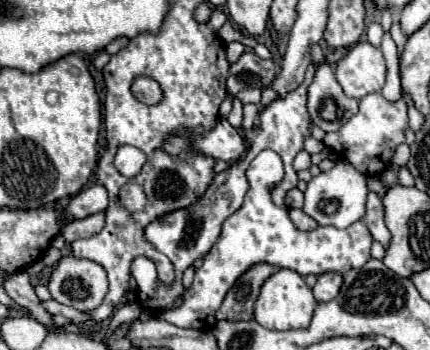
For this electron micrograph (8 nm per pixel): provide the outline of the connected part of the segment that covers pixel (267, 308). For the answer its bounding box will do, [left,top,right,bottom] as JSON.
[255,269,317,331]

